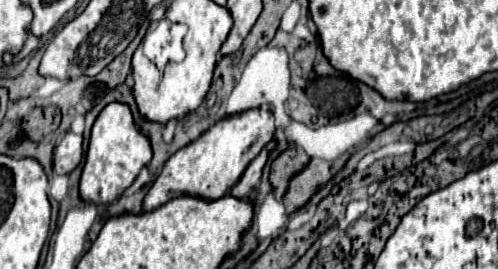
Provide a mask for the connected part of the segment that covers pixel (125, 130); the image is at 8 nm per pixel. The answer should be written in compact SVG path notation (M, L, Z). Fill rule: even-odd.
M108 103L94 121L90 145L86 151L86 163L80 177L80 197L88 203L108 205L118 195L124 193L140 173L144 165L152 159L152 145L146 135L134 123L132 111L126 103Z

